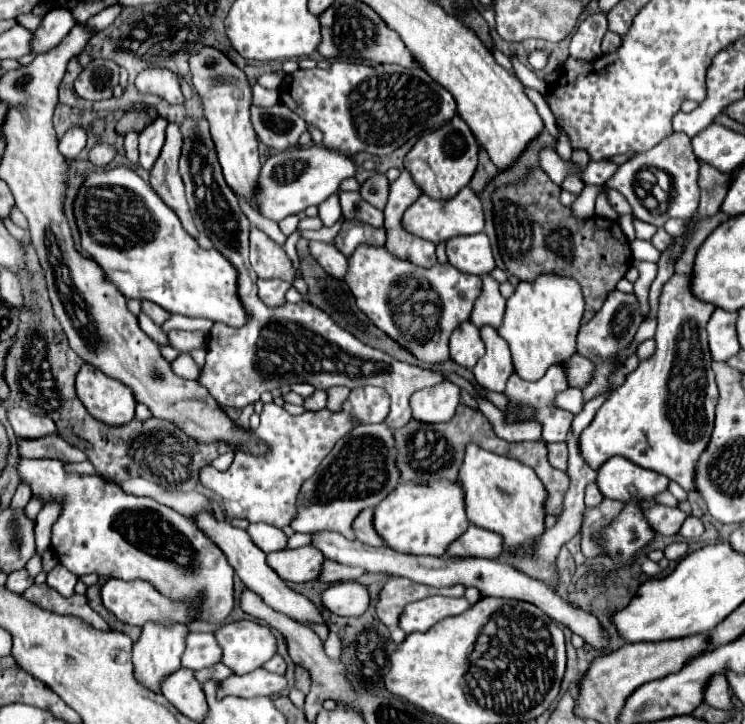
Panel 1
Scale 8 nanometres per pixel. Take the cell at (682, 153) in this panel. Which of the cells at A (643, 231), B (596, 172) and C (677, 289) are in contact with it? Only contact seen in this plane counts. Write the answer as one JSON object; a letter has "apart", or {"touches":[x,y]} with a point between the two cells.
{"A":{"touches":[646,222]},"B":{"touches":[613,175]},"C":"apart"}

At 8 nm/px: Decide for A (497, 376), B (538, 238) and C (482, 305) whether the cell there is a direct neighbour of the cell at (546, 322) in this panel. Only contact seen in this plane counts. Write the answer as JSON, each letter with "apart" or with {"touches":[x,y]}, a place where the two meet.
{"A":{"touches":[508,347]},"B":{"touches":[566,277]},"C":{"touches":[504,309]}}

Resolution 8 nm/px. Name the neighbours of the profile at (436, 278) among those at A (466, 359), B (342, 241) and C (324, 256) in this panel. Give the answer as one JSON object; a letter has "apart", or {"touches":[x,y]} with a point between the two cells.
{"A":{"touches":[450,336]},"B":{"touches":[362,244]},"C":{"touches":[346,268]}}

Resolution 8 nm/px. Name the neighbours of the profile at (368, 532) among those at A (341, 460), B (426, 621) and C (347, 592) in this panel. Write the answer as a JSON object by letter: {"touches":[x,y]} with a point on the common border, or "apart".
{"A":{"touches":[354,520]},"B":"apart","C":"apart"}

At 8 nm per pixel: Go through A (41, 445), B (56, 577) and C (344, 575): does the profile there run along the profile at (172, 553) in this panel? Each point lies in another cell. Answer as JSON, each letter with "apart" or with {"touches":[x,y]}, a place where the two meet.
{"A":{"touches":[43,458]},"B":{"touches":[68,569]},"C":"apart"}

